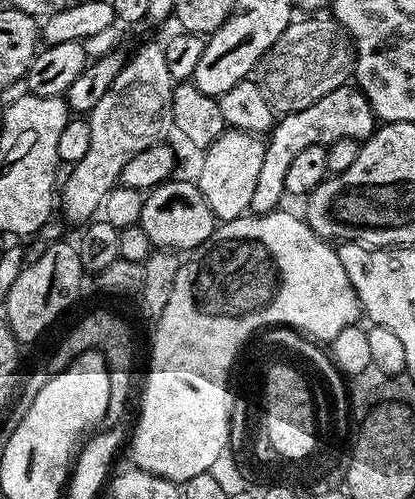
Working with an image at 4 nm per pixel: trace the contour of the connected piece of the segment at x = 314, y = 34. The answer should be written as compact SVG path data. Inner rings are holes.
M303 17L303 20L292 21L277 37L277 41L260 57L255 66L253 78L261 89L265 101L276 113L300 111L309 109L313 101L321 101L325 93L333 93L333 89L344 86L353 75L353 44L350 35L344 31L343 26L336 23L334 18L319 19L323 17Z

